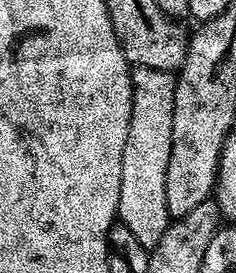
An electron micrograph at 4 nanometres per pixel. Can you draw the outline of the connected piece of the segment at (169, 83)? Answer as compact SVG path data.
M138 67L132 73L132 112L130 113L130 129L126 133L126 149L122 149L122 189L120 190L120 204L116 210L119 222L126 225L126 229L130 229L130 233L134 233L134 237L138 237L138 241L142 241L142 245L151 249L157 243L162 241L162 233L166 233L170 216L166 209L166 165L170 165L170 149L172 148L172 134L174 133L174 89L176 88L176 79L170 77L169 72L159 71L158 69L146 69Z

